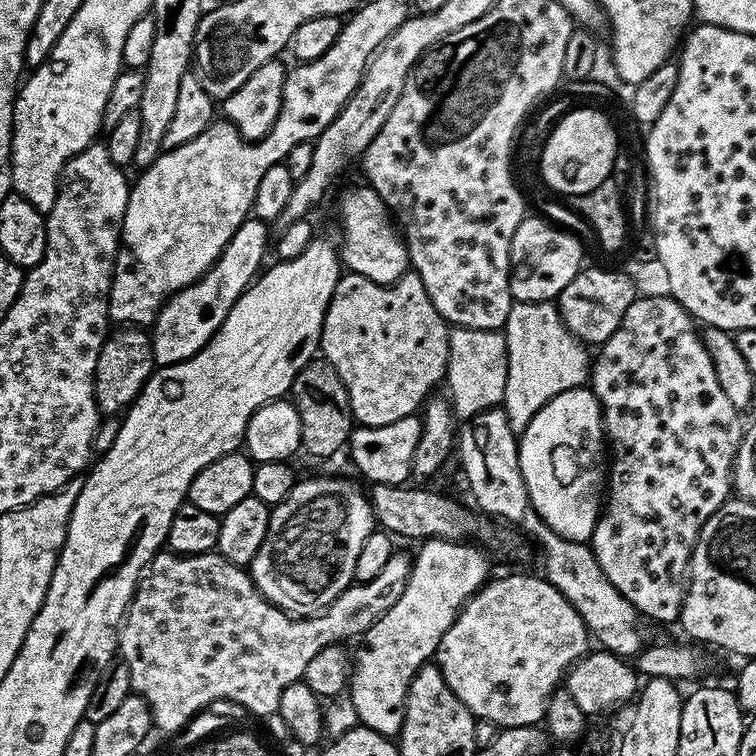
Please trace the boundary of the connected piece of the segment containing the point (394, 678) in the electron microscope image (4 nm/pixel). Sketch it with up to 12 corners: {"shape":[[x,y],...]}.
{"shape":[[429,538],[354,648],[359,723],[389,738],[410,682],[490,579],[475,543]]}

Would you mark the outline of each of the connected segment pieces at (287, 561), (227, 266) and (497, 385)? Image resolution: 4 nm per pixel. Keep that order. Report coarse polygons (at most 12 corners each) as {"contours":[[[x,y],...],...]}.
{"contours":[[[301,479],[250,565],[291,616],[354,580],[374,530],[365,489]],[[249,218],[202,278],[160,308],[157,365],[210,342],[261,271],[269,225]],[[495,328],[448,333],[457,421],[503,405],[507,342]]]}

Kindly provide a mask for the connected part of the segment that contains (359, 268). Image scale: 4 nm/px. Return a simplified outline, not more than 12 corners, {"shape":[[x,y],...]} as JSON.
{"shape":[[367,186],[340,196],[338,255],[348,272],[393,284],[408,248]]}

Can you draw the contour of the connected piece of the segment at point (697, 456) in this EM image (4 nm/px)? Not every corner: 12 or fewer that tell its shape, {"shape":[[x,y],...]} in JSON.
{"shape":[[670,294],[590,364],[610,471],[592,553],[679,621],[744,428]]}

